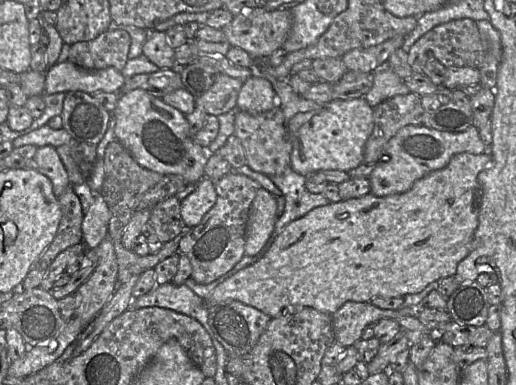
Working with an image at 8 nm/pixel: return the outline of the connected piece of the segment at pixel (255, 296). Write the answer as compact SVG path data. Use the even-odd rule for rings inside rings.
M459 153L452 156L444 168L426 174L404 193L384 197L369 193L316 207L290 222L263 257L217 285L204 300L208 307L225 301L239 301L271 318L303 308L333 315L348 301L371 302L376 297L404 297L422 291L441 278L454 277L459 262L474 247L480 204L477 176L491 160L489 153Z

